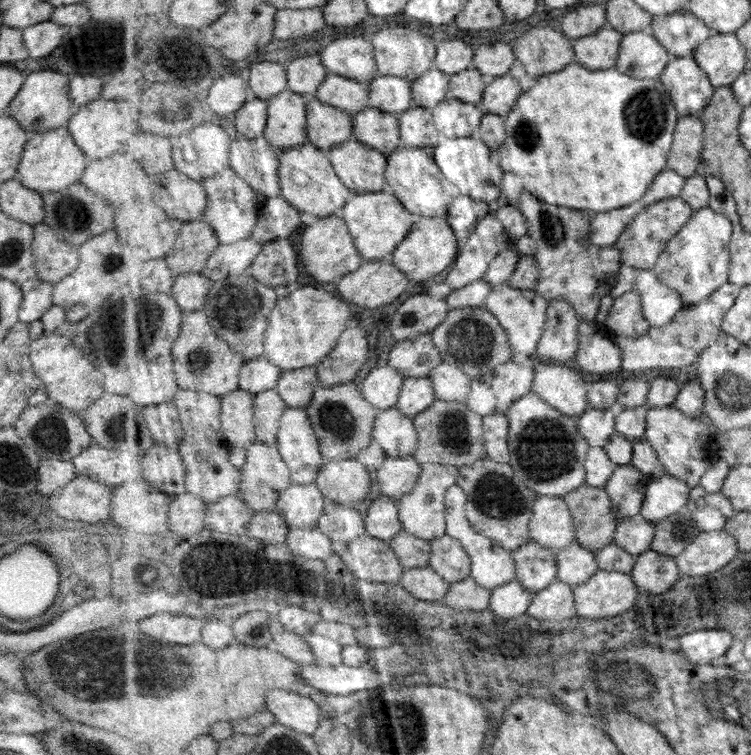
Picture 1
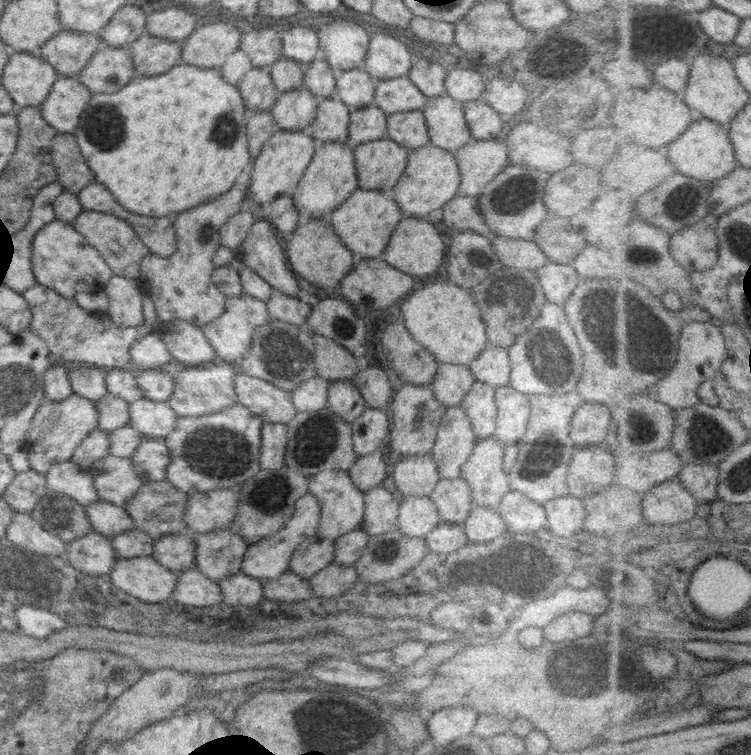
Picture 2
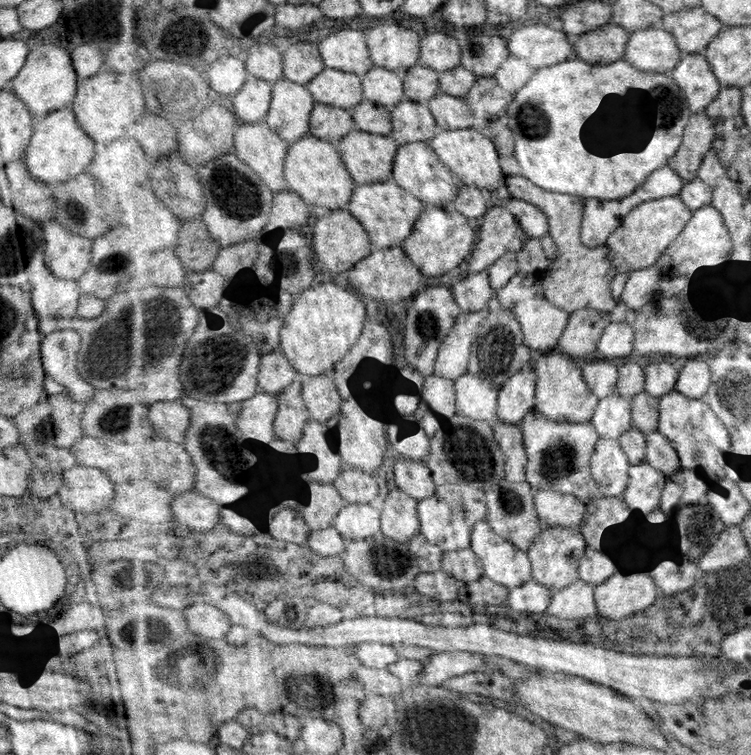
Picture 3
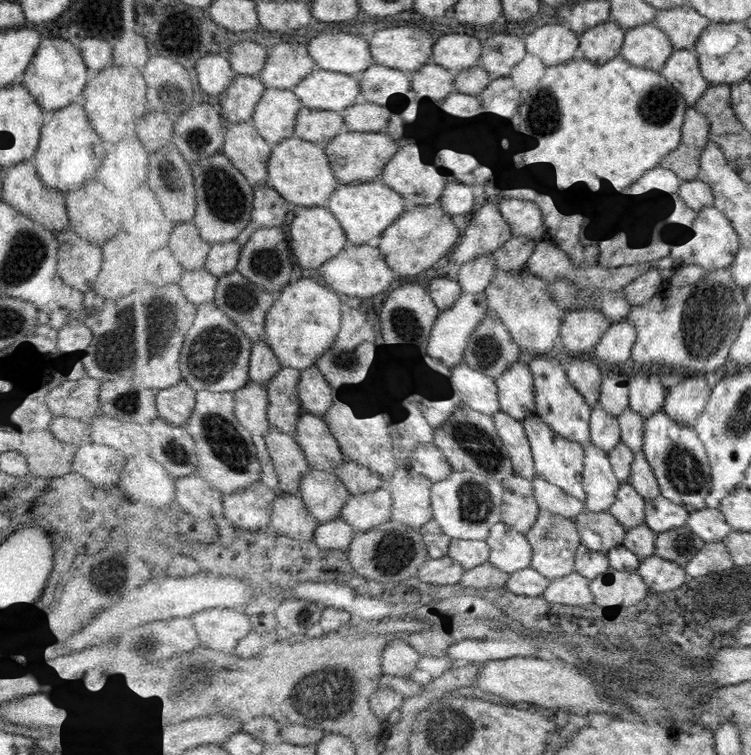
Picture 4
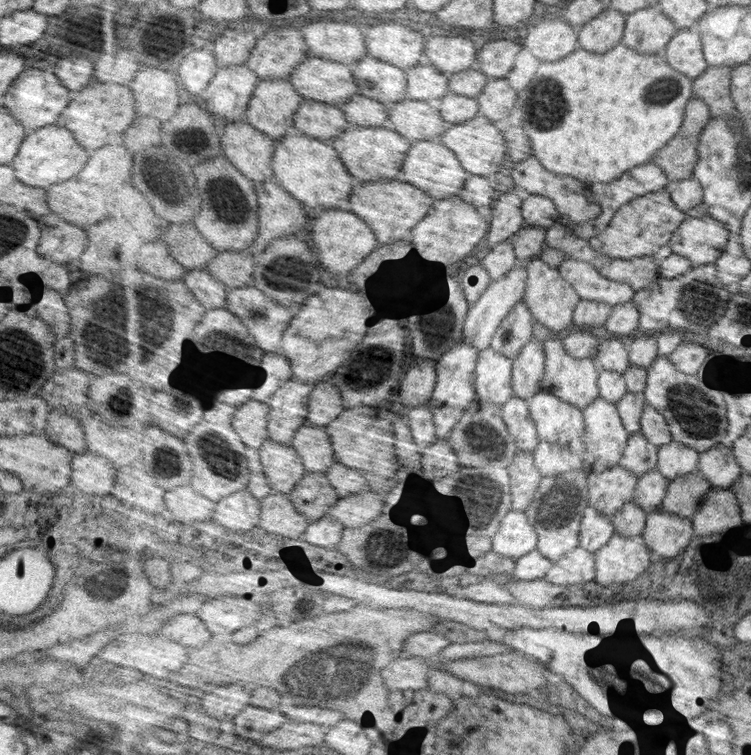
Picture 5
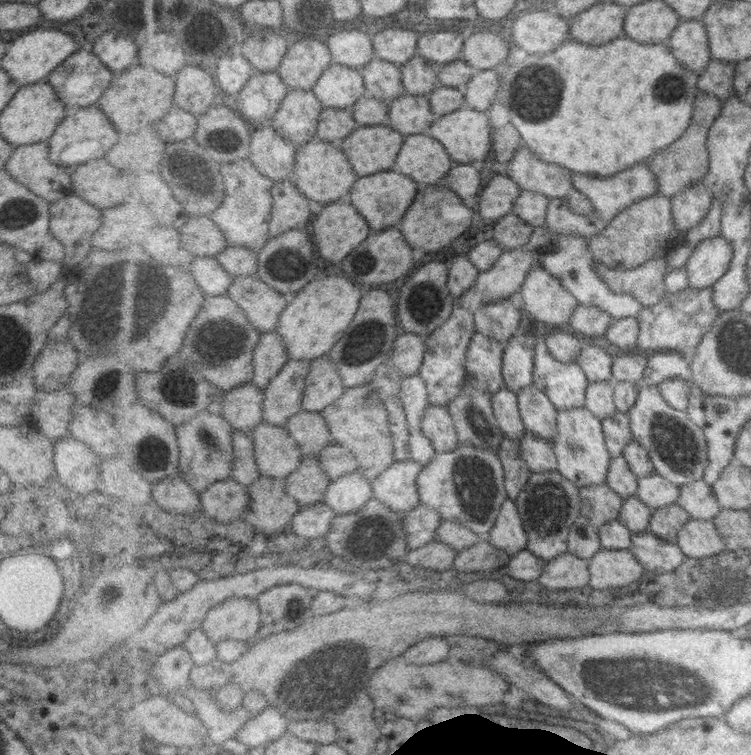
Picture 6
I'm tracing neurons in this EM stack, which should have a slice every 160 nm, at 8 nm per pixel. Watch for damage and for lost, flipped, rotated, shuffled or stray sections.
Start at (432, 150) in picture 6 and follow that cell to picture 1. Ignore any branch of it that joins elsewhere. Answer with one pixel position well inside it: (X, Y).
(414, 177)

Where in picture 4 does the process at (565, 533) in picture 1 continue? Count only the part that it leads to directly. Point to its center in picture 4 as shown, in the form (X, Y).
(550, 497)

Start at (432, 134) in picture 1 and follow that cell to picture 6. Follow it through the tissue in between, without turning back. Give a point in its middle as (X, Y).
(412, 115)

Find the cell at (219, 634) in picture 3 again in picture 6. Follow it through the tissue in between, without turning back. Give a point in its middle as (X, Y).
(237, 619)

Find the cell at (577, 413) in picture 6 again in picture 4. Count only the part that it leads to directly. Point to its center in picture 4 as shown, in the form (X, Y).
(601, 484)

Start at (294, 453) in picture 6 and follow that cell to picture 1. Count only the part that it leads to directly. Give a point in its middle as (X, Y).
(266, 476)

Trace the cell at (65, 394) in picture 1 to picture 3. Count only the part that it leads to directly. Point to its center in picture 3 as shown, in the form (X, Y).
(59, 350)

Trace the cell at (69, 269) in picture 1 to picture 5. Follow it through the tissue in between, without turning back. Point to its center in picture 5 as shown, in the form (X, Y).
(61, 242)

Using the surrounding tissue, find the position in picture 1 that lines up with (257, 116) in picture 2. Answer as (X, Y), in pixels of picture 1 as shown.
(496, 119)

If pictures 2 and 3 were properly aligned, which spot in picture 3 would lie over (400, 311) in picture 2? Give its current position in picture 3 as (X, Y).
(365, 311)

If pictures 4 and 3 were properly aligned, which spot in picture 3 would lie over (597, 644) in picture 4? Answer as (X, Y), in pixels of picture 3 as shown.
(606, 657)

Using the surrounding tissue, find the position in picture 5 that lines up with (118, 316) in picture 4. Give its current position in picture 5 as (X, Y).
(106, 303)

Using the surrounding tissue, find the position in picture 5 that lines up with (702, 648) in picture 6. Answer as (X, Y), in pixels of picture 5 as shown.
(697, 650)

